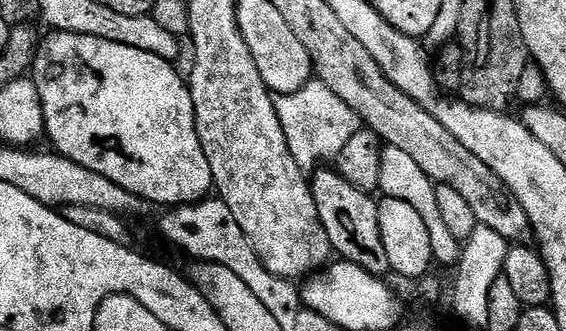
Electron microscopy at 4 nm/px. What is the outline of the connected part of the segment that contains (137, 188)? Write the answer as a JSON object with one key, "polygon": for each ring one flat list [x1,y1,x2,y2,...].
{"polygon":[[67,33,49,34,49,39,39,44,36,59,30,68,30,78,38,89,38,97,42,101,44,114,44,133,47,142,52,142,51,150,63,159,74,161,110,181,114,185,122,185,130,194,146,200,151,205,165,203,165,208,181,206,185,203,199,203,213,190,214,184,210,173,210,161,206,161,206,153,202,149,202,141,198,137,196,118,194,117,194,101,189,84,175,71,173,64,162,57,154,57,154,53,146,53,142,49,134,49,130,45,118,45,114,41,106,41,102,37,89,35,70,35]]}

